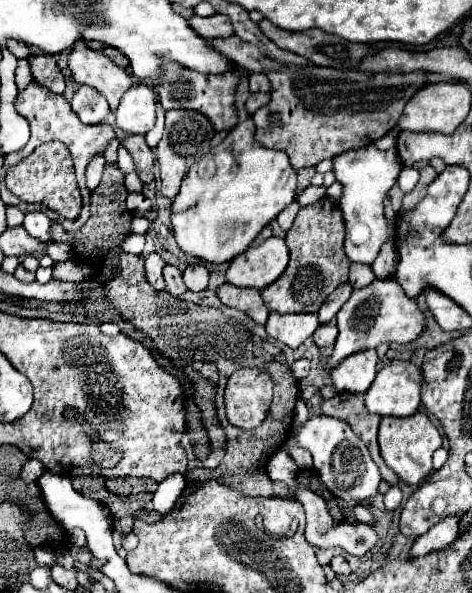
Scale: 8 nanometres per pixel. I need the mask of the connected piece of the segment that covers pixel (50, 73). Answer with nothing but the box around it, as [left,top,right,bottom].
[30,53,64,93]

